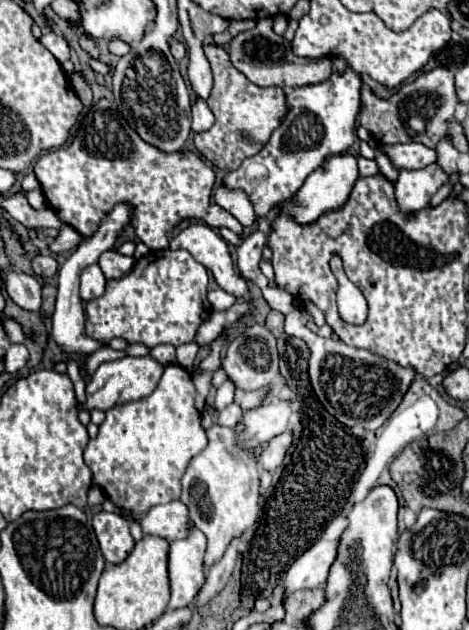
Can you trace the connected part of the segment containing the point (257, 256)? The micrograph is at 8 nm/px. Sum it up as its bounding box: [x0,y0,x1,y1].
[236,230,270,290]

